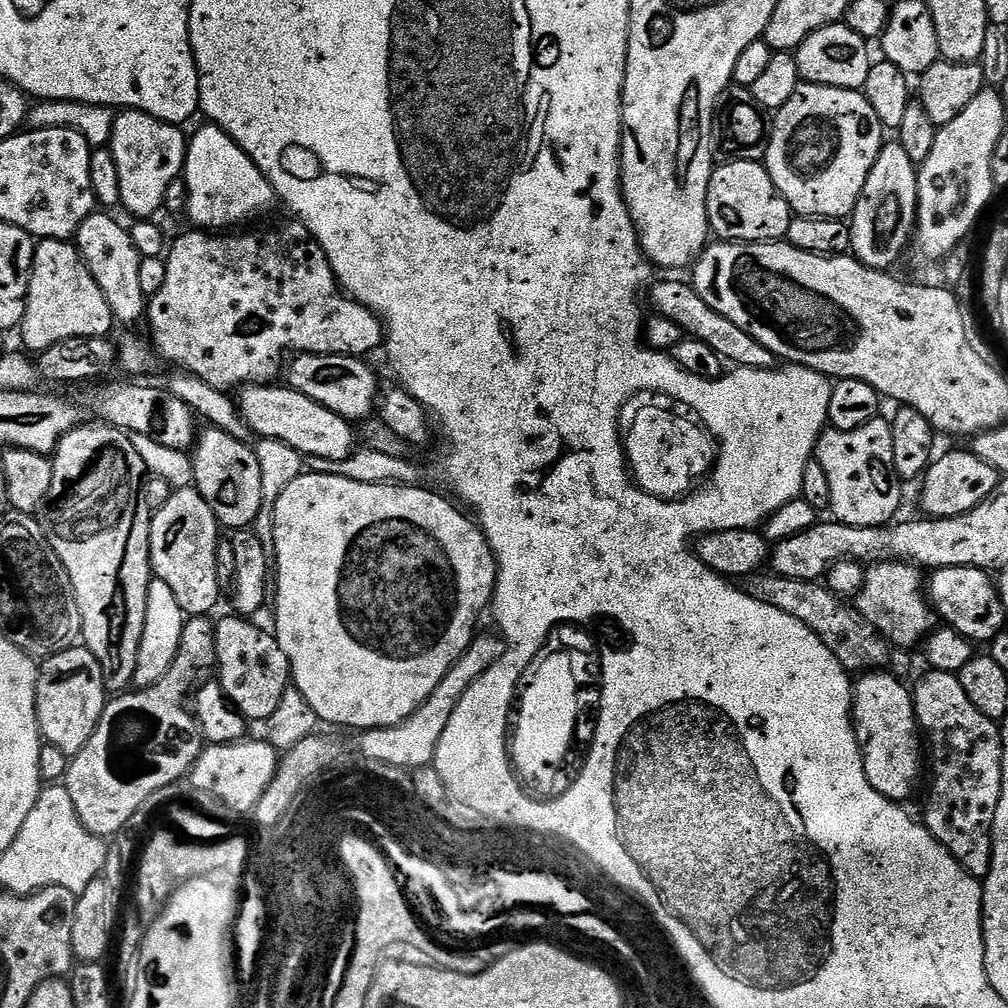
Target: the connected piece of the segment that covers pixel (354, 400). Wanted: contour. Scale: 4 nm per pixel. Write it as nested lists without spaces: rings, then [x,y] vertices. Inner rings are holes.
[[[302,352],[287,361],[282,376],[288,379],[287,387],[314,398],[326,410],[334,410],[334,414],[353,422],[363,422],[373,415],[378,404],[378,383],[366,361],[359,356],[317,356],[314,352]]]

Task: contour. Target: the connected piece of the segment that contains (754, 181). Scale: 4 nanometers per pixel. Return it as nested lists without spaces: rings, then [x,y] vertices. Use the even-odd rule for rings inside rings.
[[[729,160],[713,167],[708,187],[708,226],[721,241],[763,244],[780,242],[790,230],[794,213],[774,186],[767,167],[758,160]]]

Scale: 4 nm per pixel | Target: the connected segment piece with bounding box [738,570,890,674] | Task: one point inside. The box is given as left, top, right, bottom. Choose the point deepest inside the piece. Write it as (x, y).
(852, 639)

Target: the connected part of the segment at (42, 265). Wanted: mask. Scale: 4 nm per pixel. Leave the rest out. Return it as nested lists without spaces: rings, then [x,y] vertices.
[[[66,240],[39,241],[28,287],[26,314],[18,329],[18,335],[24,339],[23,347],[29,353],[39,354],[70,338],[107,337],[112,327],[114,321],[110,306],[75,243]]]

